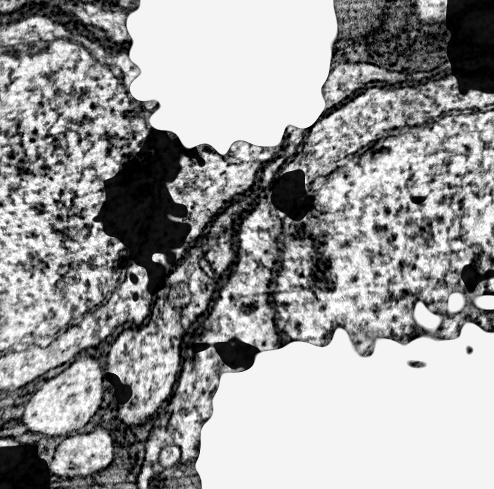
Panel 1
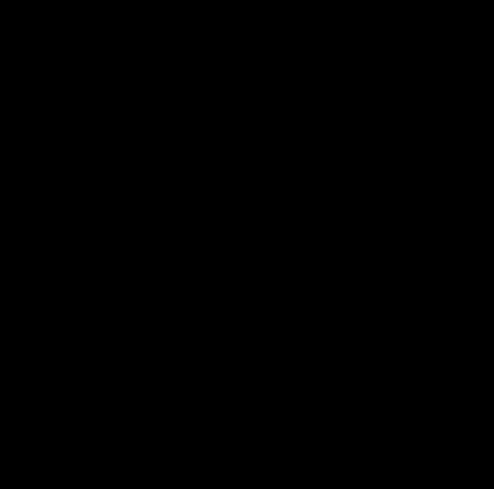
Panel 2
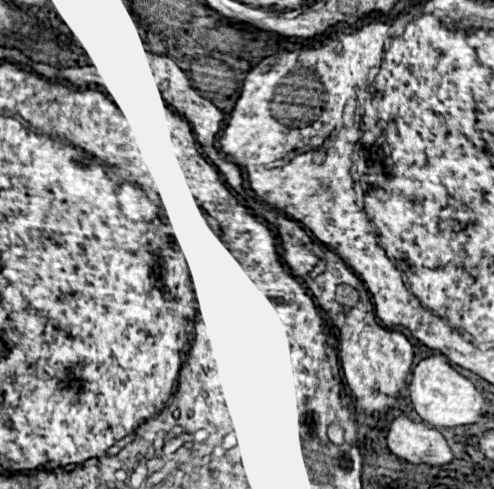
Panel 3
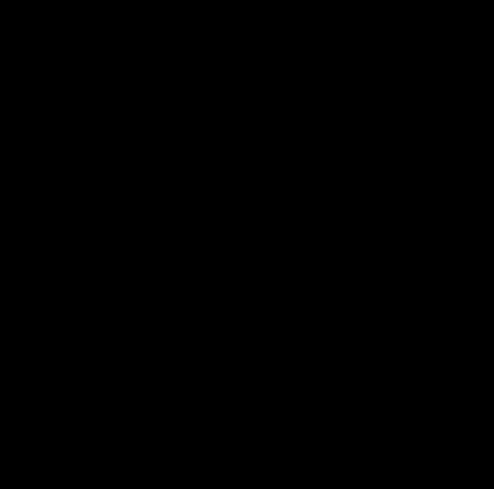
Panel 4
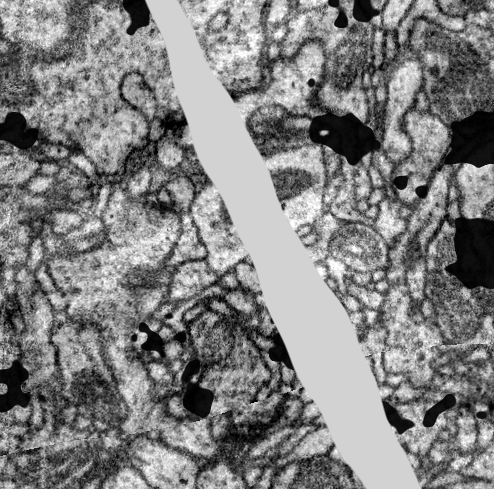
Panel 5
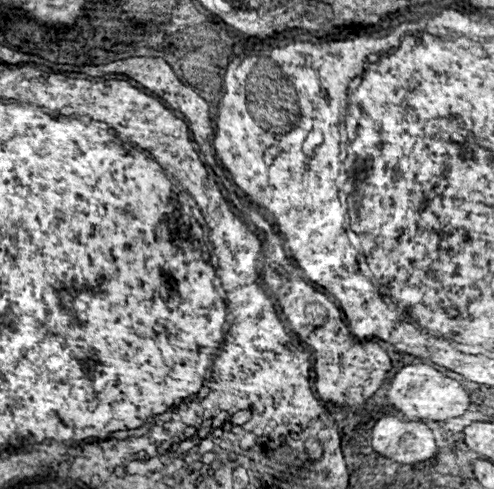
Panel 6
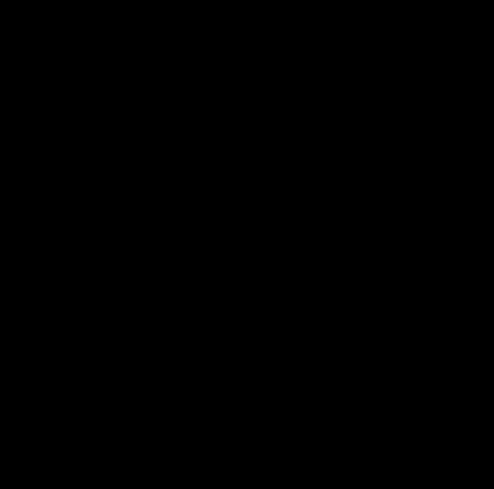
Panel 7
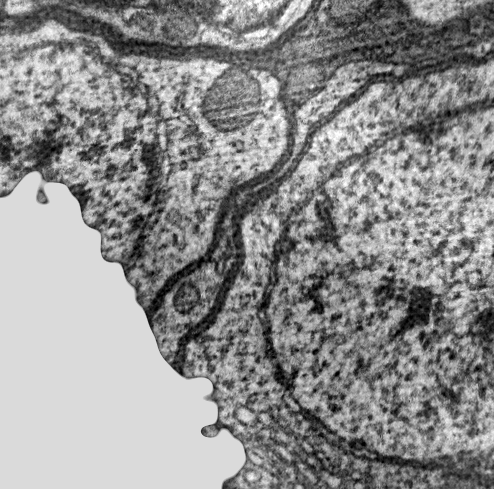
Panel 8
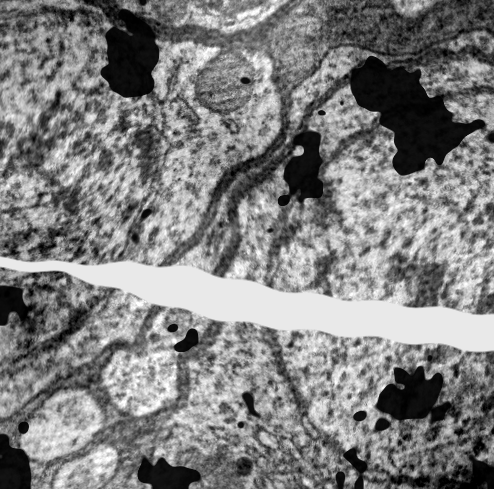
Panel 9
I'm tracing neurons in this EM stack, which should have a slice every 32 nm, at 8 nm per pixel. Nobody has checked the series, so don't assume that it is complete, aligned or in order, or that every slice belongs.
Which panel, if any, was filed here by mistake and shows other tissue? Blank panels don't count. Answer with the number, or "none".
5

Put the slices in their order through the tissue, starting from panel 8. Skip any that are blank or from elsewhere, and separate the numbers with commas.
8, 9, 6, 1, 3

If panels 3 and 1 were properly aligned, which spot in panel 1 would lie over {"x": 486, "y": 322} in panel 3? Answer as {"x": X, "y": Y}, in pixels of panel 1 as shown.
{"x": 48, "y": 318}

